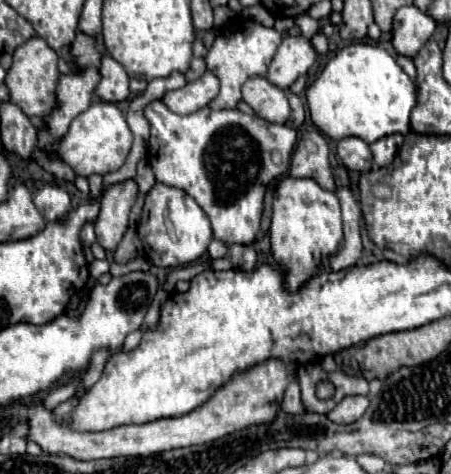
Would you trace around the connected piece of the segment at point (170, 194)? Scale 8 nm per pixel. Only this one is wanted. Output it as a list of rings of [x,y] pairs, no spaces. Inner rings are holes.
[[[155,184],[145,198],[141,224],[139,224],[139,238],[143,242],[147,256],[151,258],[151,262],[155,266],[175,268],[175,266],[183,266],[183,264],[189,264],[189,262],[201,258],[201,254],[207,250],[207,246],[213,238],[213,230],[211,230],[207,214],[201,210],[201,206],[191,196],[187,196],[179,188]],[[163,206],[165,206],[165,210],[169,210],[169,220],[173,224],[175,238],[169,236],[167,224],[163,220]]]

